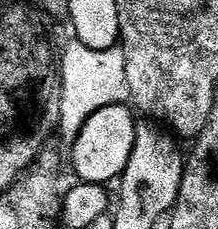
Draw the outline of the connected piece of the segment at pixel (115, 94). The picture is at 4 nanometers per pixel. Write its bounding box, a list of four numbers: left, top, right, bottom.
[60,40,130,143]

